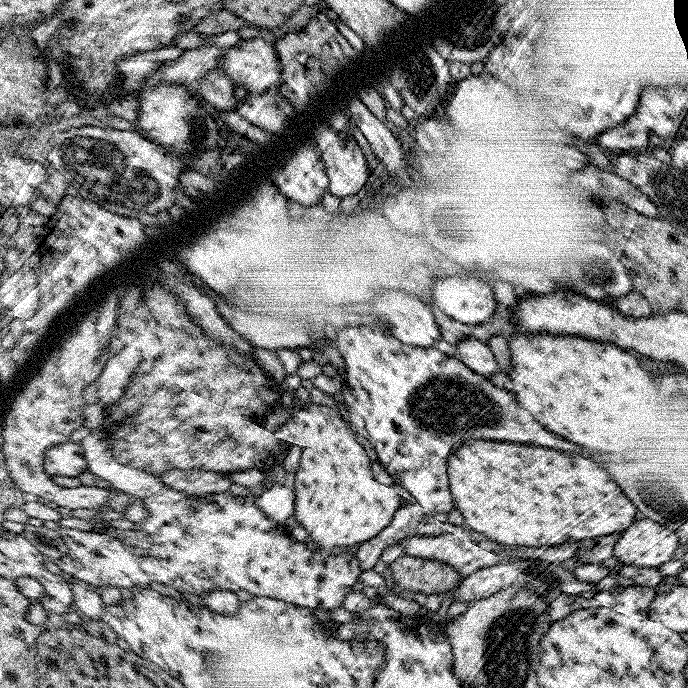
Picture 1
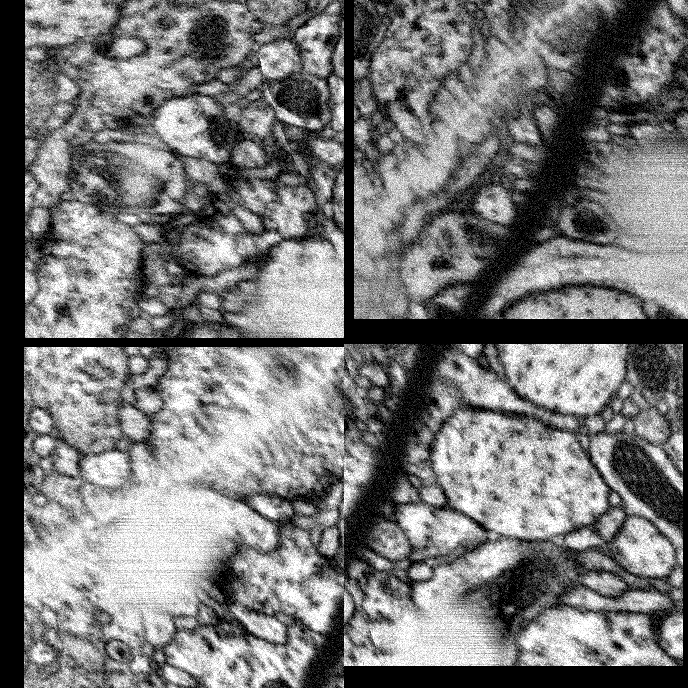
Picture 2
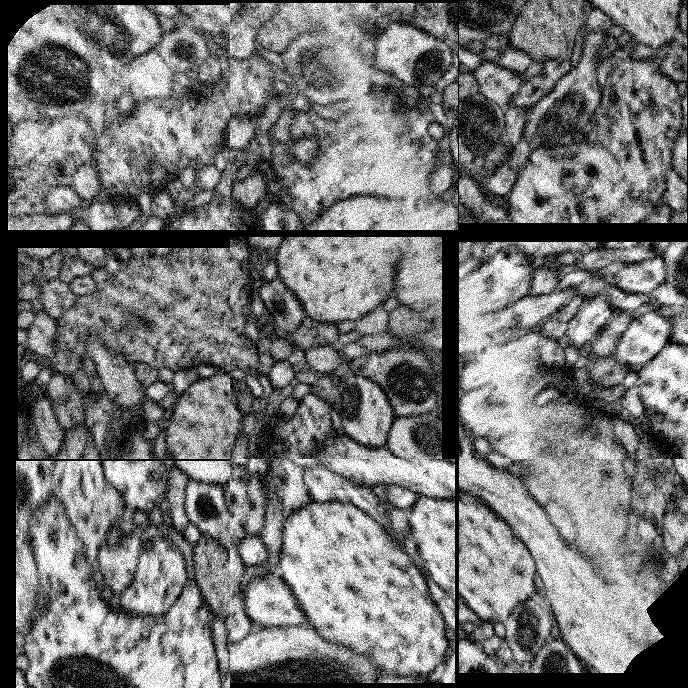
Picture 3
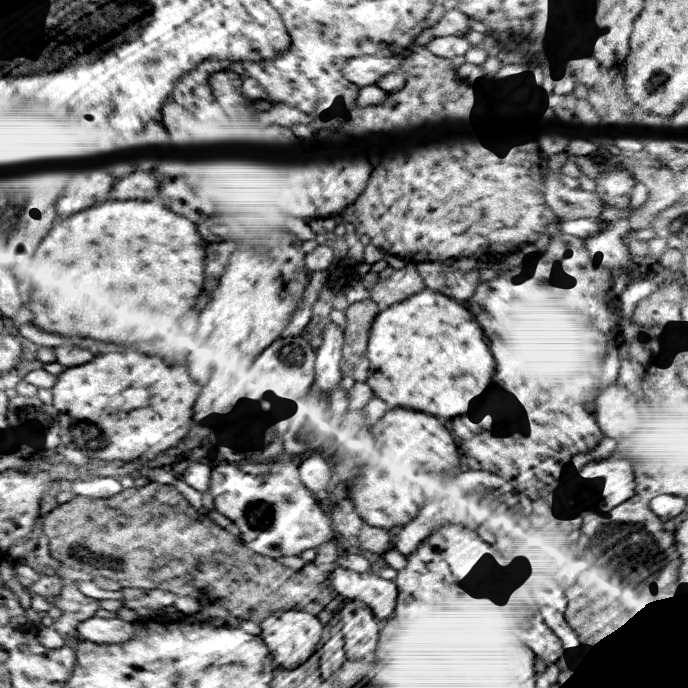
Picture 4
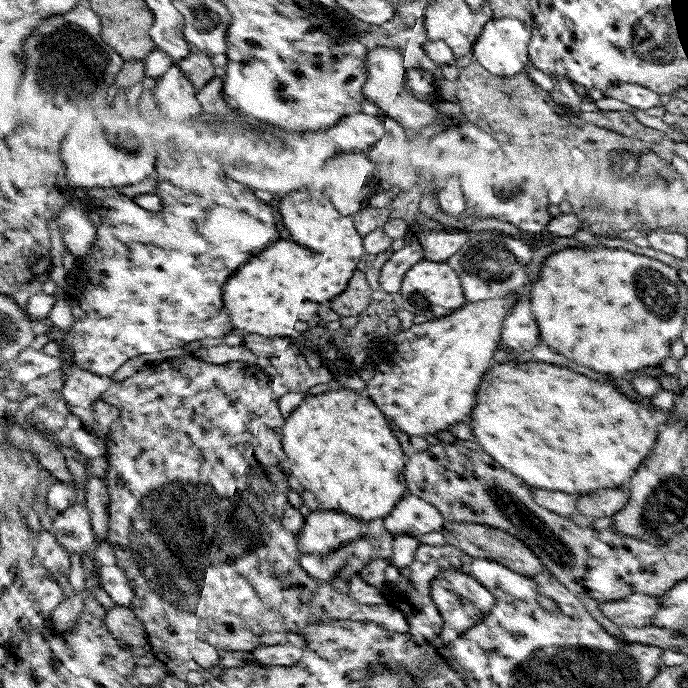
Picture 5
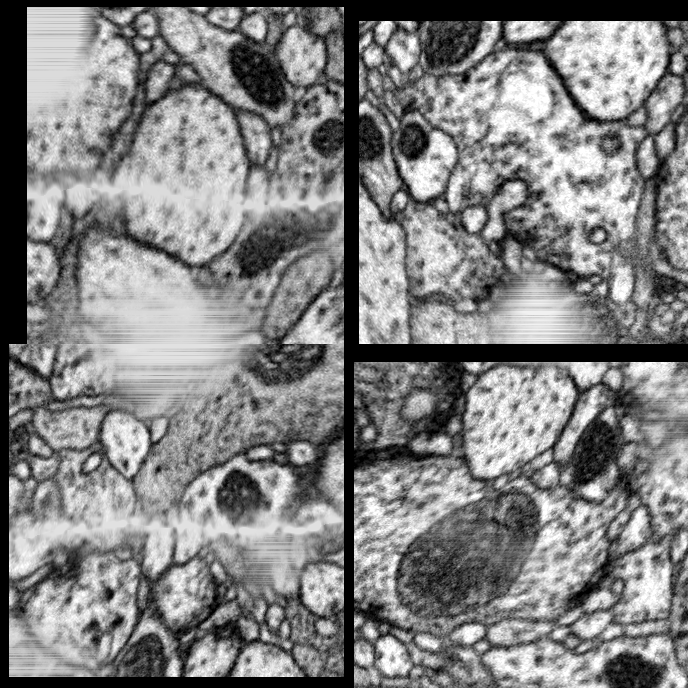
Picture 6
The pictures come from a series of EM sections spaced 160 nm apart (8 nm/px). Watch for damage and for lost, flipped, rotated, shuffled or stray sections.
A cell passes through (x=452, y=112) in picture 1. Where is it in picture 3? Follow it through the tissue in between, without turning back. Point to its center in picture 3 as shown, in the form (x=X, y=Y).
(x=648, y=337)

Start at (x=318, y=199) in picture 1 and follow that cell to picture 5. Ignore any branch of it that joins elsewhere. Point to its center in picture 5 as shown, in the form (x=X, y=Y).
(x=316, y=222)

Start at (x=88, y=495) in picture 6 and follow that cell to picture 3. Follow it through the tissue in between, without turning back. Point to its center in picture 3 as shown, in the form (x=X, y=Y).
(x=647, y=278)

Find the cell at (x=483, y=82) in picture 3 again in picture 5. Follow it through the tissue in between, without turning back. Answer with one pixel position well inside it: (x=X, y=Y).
(x=178, y=94)

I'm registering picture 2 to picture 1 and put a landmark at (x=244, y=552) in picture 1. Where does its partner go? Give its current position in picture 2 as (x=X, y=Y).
(x=297, y=581)

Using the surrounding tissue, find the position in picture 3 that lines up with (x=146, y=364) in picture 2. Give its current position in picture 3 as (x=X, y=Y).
(x=187, y=209)

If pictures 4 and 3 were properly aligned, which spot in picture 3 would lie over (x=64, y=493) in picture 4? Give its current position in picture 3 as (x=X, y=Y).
(x=582, y=572)

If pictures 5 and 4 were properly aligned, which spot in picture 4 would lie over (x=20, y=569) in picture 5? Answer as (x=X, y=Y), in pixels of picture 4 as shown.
(x=611, y=88)

